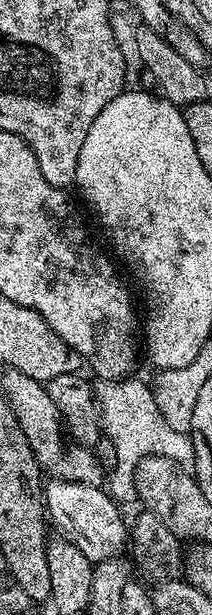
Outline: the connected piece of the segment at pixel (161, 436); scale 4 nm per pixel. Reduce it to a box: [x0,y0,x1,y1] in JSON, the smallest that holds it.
[95,379,195,502]

